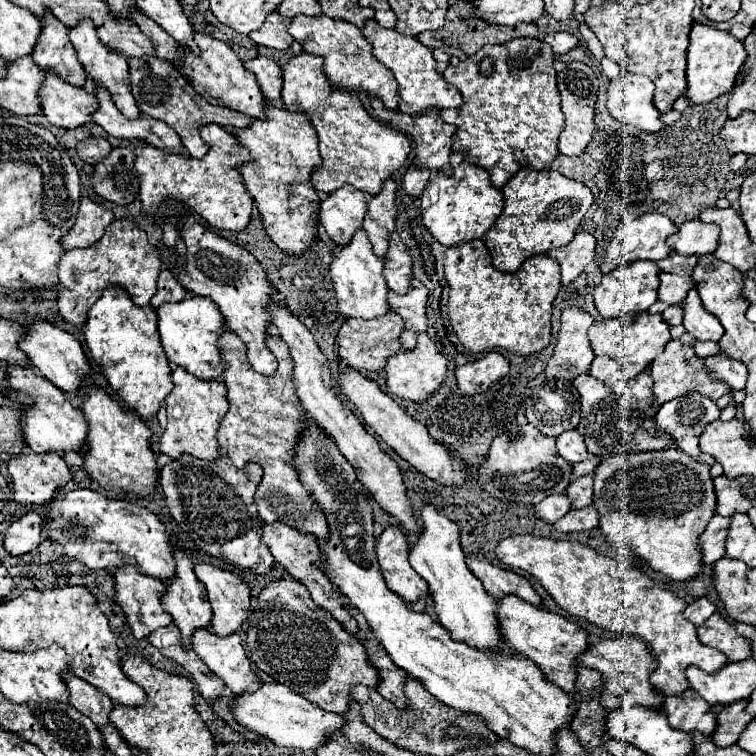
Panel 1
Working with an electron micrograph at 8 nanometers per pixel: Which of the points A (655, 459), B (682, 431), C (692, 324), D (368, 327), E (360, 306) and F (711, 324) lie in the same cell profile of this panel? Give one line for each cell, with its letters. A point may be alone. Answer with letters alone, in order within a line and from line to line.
A
B
C F
D
E

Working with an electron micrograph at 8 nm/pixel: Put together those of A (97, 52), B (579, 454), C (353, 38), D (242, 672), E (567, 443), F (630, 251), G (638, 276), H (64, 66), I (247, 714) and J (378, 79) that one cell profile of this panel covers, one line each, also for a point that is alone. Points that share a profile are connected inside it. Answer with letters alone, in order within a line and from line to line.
A
B E
C J
D
F
G
H
I

